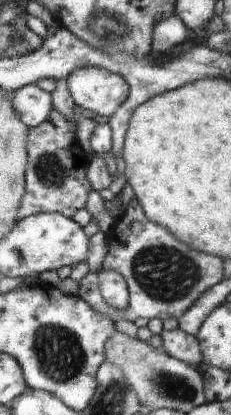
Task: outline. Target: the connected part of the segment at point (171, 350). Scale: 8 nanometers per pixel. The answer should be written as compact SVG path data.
M180 327L161 332L163 349L174 358L195 368L202 367L202 355L196 336L188 334Z

